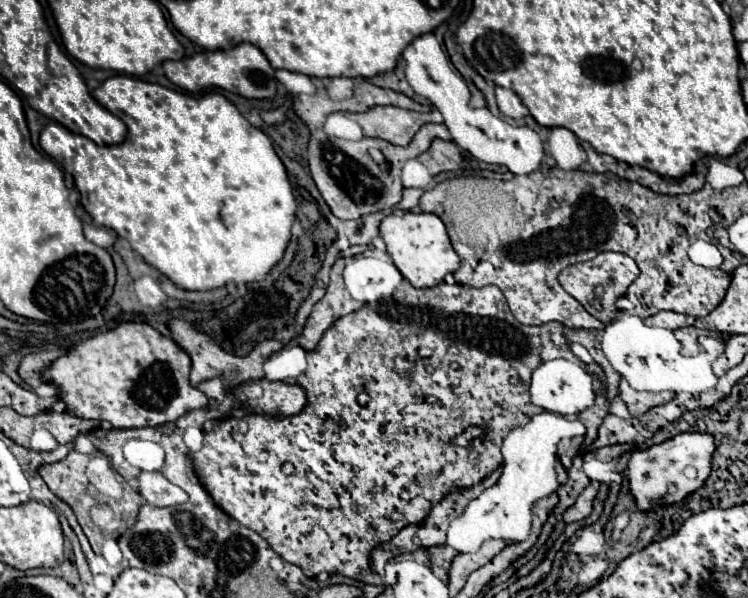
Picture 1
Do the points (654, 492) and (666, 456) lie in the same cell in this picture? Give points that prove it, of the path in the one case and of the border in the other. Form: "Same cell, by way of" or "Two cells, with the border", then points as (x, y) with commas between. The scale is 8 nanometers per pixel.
Same cell, by way of (657, 473)

